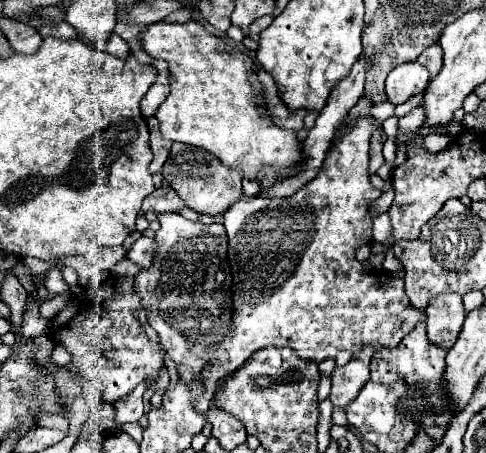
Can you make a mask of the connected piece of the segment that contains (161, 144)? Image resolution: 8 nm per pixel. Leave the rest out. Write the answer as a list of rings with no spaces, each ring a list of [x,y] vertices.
[[[151,116],[151,118],[147,120],[147,126],[149,126],[149,144],[151,144],[151,152],[153,152],[153,160],[151,160],[149,170],[151,170],[153,174],[157,174],[157,172],[161,172],[161,168],[163,168],[163,164],[165,164],[165,160],[167,160],[171,142],[161,138],[161,132],[159,132],[159,128],[157,128],[155,116]]]

